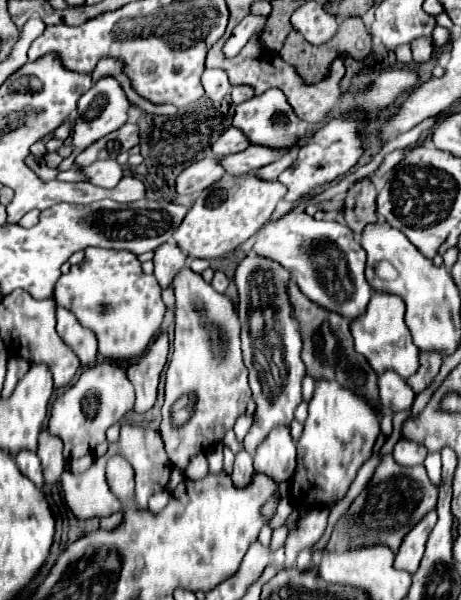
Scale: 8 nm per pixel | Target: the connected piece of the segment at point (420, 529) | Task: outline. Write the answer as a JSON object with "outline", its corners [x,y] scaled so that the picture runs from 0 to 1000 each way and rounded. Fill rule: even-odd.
{"outline":[[[931,852],[931,858],[922,858],[922,865],[913,865],[913,872],[905,872],[896,878],[896,885],[887,885],[887,892],[879,892],[879,898],[866,912],[866,922],[857,928],[857,948],[887,952],[892,958],[905,952],[909,935],[922,918],[926,892],[944,878],[944,872],[948,872],[948,855]]]}

